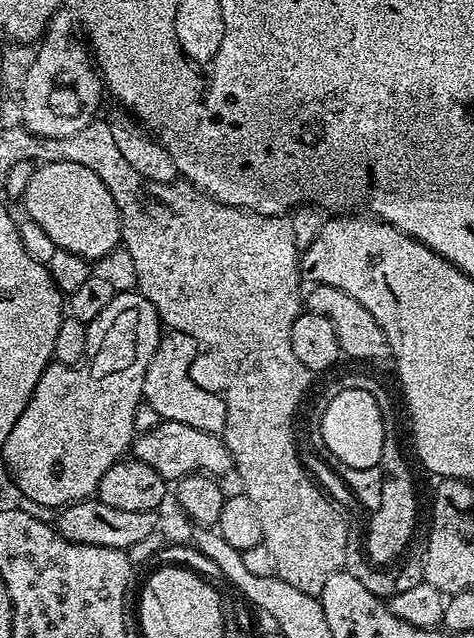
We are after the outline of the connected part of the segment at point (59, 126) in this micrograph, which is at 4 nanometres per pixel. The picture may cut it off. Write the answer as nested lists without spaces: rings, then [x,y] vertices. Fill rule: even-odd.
[[[51,22],[49,26],[46,27],[45,33],[43,34],[38,46],[40,47],[36,53],[36,57],[33,59],[22,83],[22,91],[20,93],[20,97],[22,99],[21,124],[27,131],[31,132],[31,134],[42,138],[63,139],[64,137],[74,136],[76,133],[82,131],[82,129],[92,123],[95,120],[95,117],[92,116],[92,109],[90,109],[92,105],[90,105],[90,103],[86,103],[86,105],[82,107],[82,103],[80,103],[80,101],[82,101],[82,93],[78,93],[78,91],[74,91],[74,89],[70,89],[70,87],[60,87],[60,85],[70,85],[70,81],[74,79],[74,77],[68,77],[68,73],[62,73],[62,71],[60,71],[60,69],[64,69],[64,67],[62,67],[62,63],[68,63],[68,39],[66,39],[64,29],[60,29],[60,25],[55,25],[55,23]],[[60,99],[62,99],[62,113],[60,113],[60,107],[58,107],[58,101],[60,101]],[[80,107],[82,107],[82,111],[80,111]],[[64,111],[68,111],[68,113],[72,113],[72,111],[80,111],[80,113],[84,113],[84,117],[83,115],[64,115]]]

